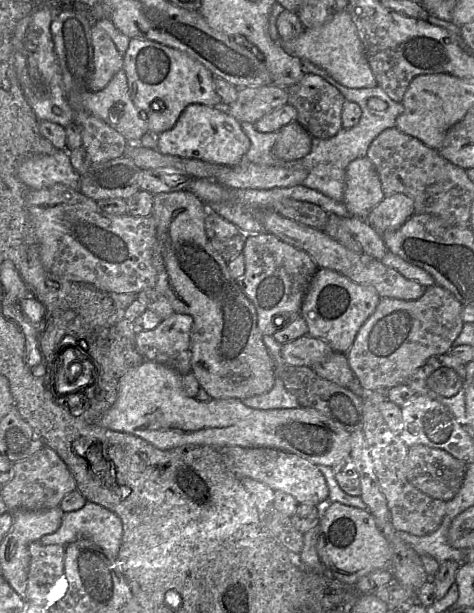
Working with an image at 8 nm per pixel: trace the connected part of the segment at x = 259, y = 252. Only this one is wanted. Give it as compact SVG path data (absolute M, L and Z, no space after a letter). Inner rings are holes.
M268 232L246 236L242 255L245 272L237 283L255 307L257 324L262 335L273 336L281 327L277 325L276 320L274 321L275 318L285 317L285 323L288 323L300 316L303 299L319 268L306 252Z

